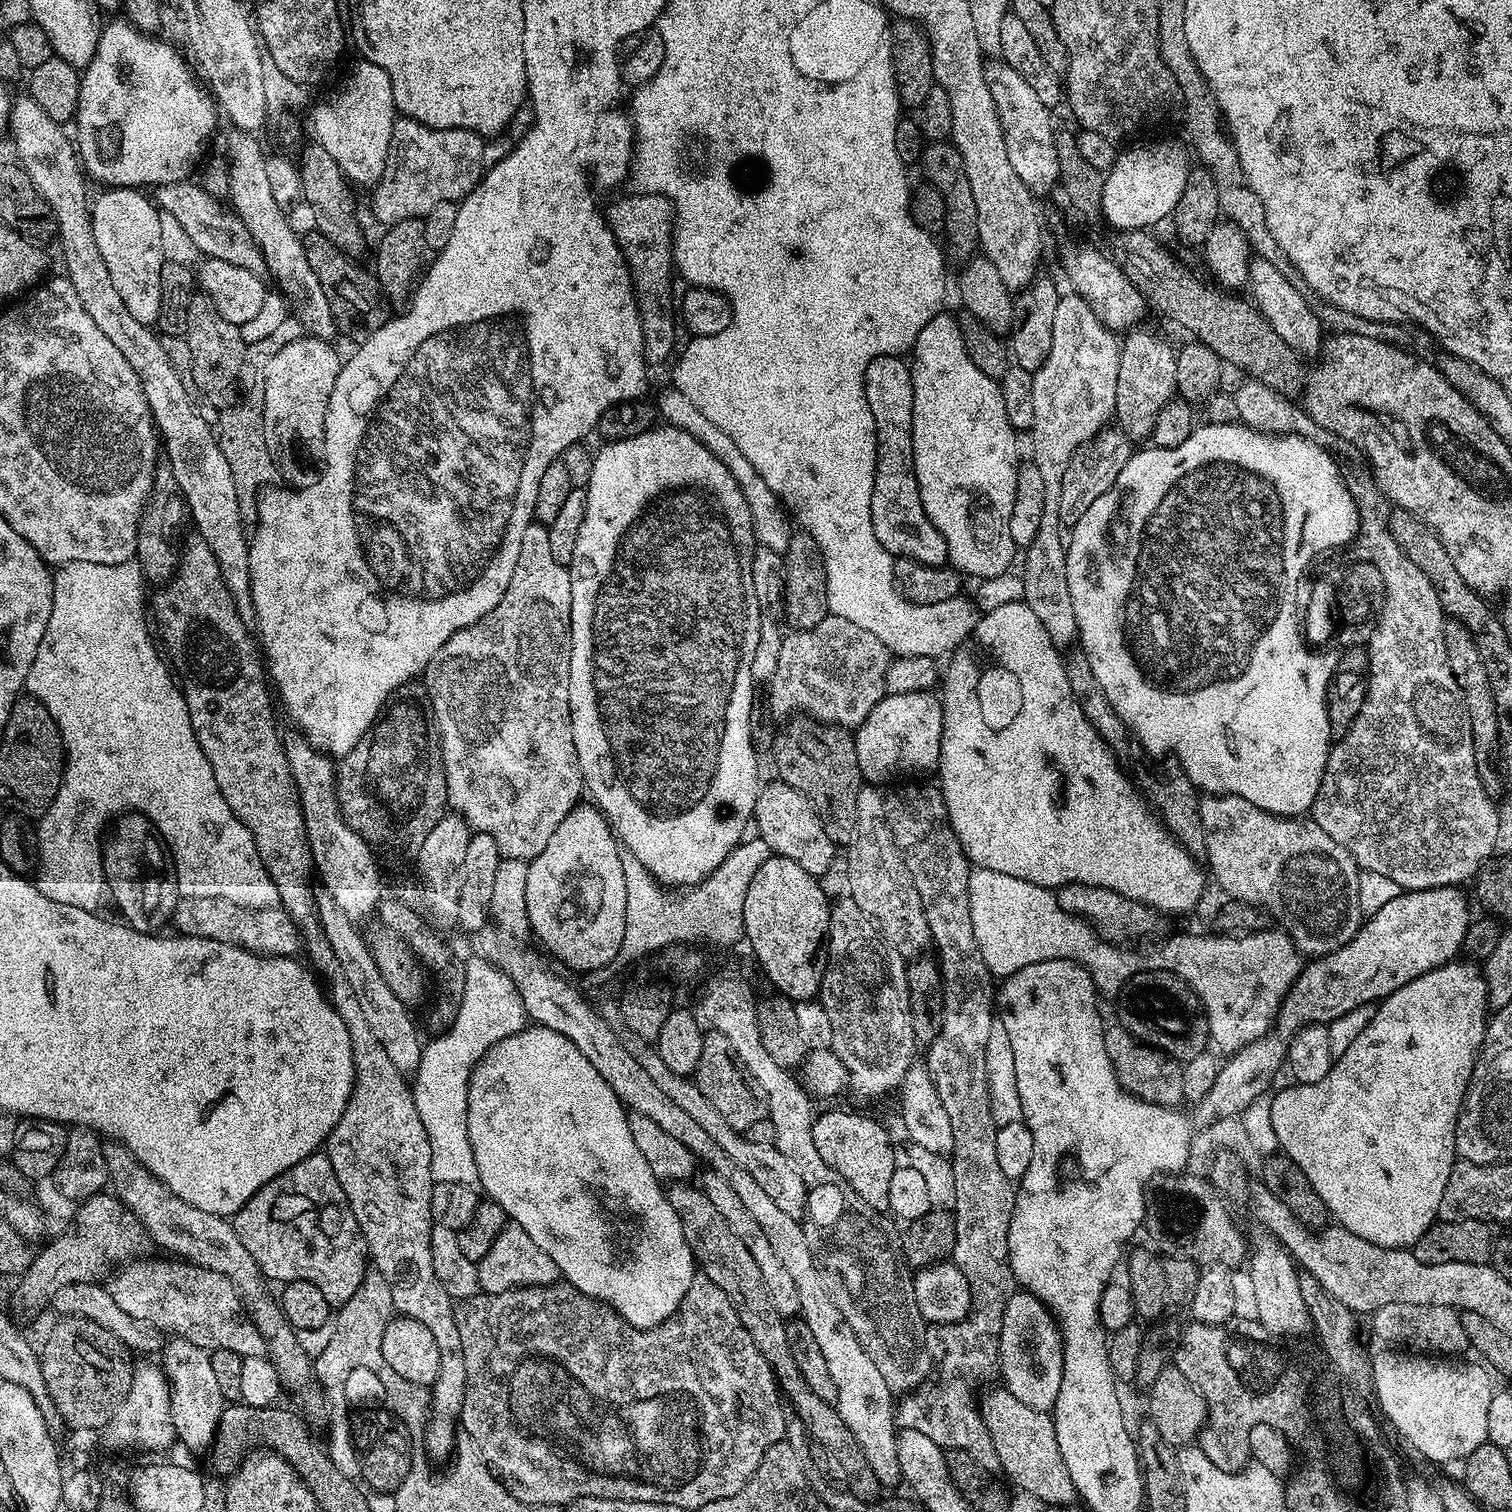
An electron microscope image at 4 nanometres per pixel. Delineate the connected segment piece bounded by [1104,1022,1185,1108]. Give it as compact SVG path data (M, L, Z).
M1112 1022L1104 1029L1106 1054L1110 1054L1110 1062L1116 1071L1116 1077L1122 1087L1130 1094L1142 1098L1146 1102L1154 1102L1158 1106L1174 1108L1185 1103L1182 1094L1182 1064L1173 1056L1160 1051L1159 1048L1149 1048L1141 1040L1135 1040L1132 1035L1118 1022Z

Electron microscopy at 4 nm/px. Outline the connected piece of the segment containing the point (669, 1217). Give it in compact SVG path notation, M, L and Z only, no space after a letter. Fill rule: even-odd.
M525 1026L518 1034L510 1034L510 1038L502 1038L489 1050L480 1061L472 1076L468 1079L468 1133L470 1134L470 1150L474 1150L474 1166L478 1166L479 1187L484 1188L483 1195L489 1200L498 1202L511 1223L517 1224L541 1250L546 1250L550 1258L554 1258L554 1266L558 1266L561 1277L572 1284L582 1294L592 1300L615 1310L622 1319L635 1328L653 1328L670 1317L675 1316L680 1309L682 1298L686 1298L686 1290L698 1275L696 1257L692 1255L691 1246L683 1233L683 1224L679 1214L668 1201L665 1185L650 1170L650 1162L642 1155L642 1150L634 1144L634 1134L630 1134L629 1113L626 1106L614 1094L612 1087L590 1066L589 1060L558 1030L550 1030L539 1026Z

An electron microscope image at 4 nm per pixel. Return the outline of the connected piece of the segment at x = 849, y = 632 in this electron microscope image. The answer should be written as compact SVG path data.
M829 614L810 630L785 635L778 670L767 689L767 707L776 718L807 714L821 724L855 730L886 695L884 683L893 659L893 653L874 634Z

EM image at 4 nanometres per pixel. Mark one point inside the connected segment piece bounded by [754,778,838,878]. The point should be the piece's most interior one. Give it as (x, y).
(788, 822)

